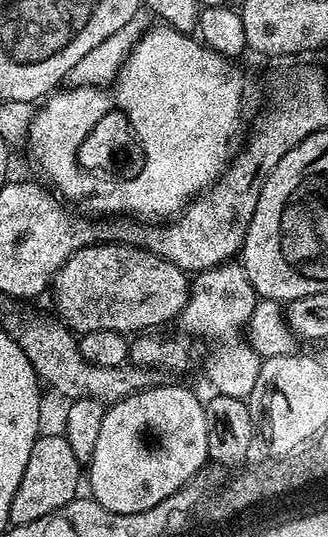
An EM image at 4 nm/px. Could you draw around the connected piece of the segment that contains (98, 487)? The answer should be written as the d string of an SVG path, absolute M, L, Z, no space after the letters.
M152 385L110 404L89 464L90 494L113 513L141 513L177 493L204 470L209 456L207 408L187 387Z

